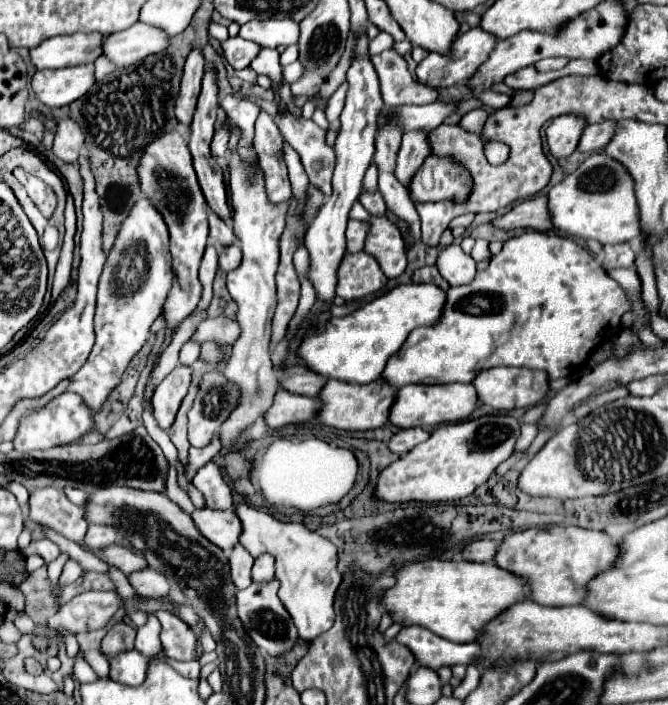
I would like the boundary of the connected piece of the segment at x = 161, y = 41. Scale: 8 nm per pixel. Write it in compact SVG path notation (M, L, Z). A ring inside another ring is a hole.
M135 22L131 28L123 32L115 32L111 36L103 38L101 50L103 56L109 58L117 66L135 64L137 60L143 60L149 54L163 52L167 48L167 36L159 32L159 28L151 28L149 24Z

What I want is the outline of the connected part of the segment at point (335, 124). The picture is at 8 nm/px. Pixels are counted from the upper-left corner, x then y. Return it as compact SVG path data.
M347 81L343 82L339 88L333 93L328 100L328 107L325 111L326 117L329 122L329 128L326 131L327 144L334 146L336 137L340 130L340 114L345 105L345 97L348 90Z

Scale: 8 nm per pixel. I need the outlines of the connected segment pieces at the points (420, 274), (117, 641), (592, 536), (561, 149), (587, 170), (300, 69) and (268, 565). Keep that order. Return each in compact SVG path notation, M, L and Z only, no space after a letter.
M425 266L425 268L419 268L413 272L413 282L415 284L423 284L423 282L429 282L429 284L437 284L441 290L449 290L449 284L441 278L441 274L437 272L435 266Z
M119 622L103 638L101 650L105 654L115 654L115 652L123 652L127 648L133 648L133 644L135 644L135 628Z
M553 526L547 530L543 530L543 528L519 530L519 532L505 536L491 562L503 570L527 580L529 598L533 602L537 602L541 606L571 606L571 604L579 604L583 600L587 580L591 580L591 576L595 576L603 568L609 568L609 564L613 564L615 560L617 560L617 542L613 538L609 538L605 532L583 530L577 526Z
M557 116L553 118L551 126L547 128L549 134L549 150L553 156L567 158L579 144L579 138L583 134L583 130L587 128L587 120L581 116Z
M595 154L587 158L587 162L583 162L575 172L567 174L547 192L547 200L551 224L557 232L593 238L601 244L629 242L631 238L639 236L639 216L631 176L607 154Z
M299 60L293 62L293 64L289 64L289 66L285 66L285 70L283 70L285 82L297 82L303 74L305 74L305 66Z
M263 554L255 558L253 564L253 582L267 582L275 576L275 558L271 554Z

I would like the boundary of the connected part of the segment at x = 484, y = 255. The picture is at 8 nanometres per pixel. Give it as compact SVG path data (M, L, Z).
M477 240L473 250L471 250L471 258L475 262L483 262L483 260L489 260L491 258L491 252L489 252L489 242L487 240Z

